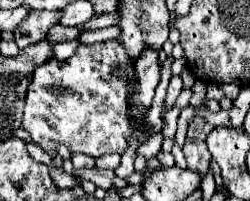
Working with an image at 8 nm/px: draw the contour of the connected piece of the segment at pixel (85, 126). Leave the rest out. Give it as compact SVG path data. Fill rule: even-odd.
M117 40L97 42L97 44L81 44L79 50L69 60L47 60L45 64L37 66L33 72L33 82L27 90L25 100L25 112L23 112L23 124L21 128L29 132L31 142L43 148L49 156L57 154L59 146L67 146L71 154L83 152L93 158L99 158L103 154L125 152L125 146L129 144L129 138L137 138L139 144L147 142L153 132L147 130L145 116L139 124L133 124L129 118L131 110L131 96L133 96L133 66L135 62L129 62L129 54L125 54L125 48Z

